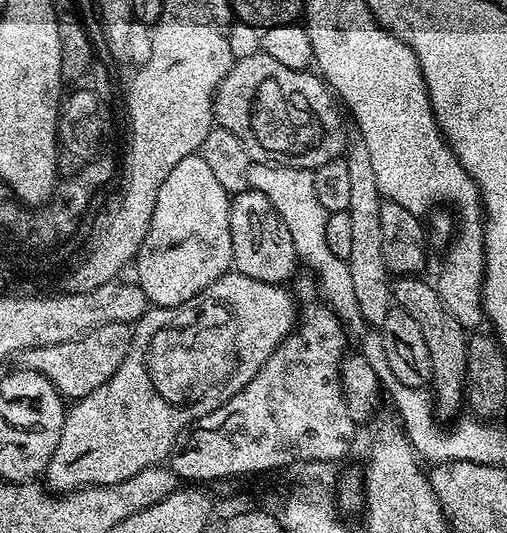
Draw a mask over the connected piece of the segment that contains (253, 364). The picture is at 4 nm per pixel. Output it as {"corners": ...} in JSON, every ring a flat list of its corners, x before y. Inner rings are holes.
{"corners":[[236,271,225,273,218,281,207,286,199,296,187,299,187,303,179,303,170,309,160,307,146,309,145,314,132,326,131,347,127,351,127,359,123,359,123,363,119,363,119,371,115,371,115,375,111,375,111,379,107,379,107,383,103,383,103,387,95,387,95,391,91,391,91,395,74,400,68,406,65,422,59,435,59,443,55,446,55,455,51,455,51,463,45,468,43,474,48,488,57,493,67,493,90,485,114,485,123,483,123,479,131,479,131,475,139,475,139,471,143,471,147,467,162,464,164,455,172,454,173,444,181,430,186,429,191,422,198,421,203,415,215,411,223,403,227,403,227,399,234,397,240,389,247,387,247,383,251,383,251,379,255,379,259,367,263,367,263,363,267,363,267,359,275,351,275,347,279,343,283,343,287,334,293,332,298,317,299,309,293,306,293,297,285,290,285,287,272,285,259,279,251,279]]}

